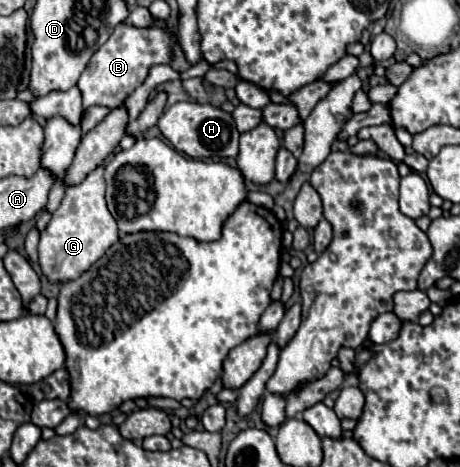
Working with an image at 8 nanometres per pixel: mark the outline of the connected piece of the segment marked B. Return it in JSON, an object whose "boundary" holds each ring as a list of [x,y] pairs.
{"boundary":[[[123,23],[117,25],[109,41],[99,47],[99,51],[91,57],[87,69],[79,77],[77,87],[83,95],[83,107],[89,109],[93,105],[99,105],[113,109],[121,105],[127,99],[127,95],[133,93],[135,87],[139,87],[145,81],[149,67],[159,63],[171,63],[171,41],[163,29],[137,29]]]}

